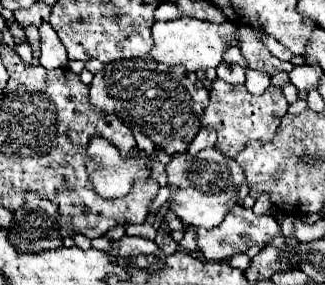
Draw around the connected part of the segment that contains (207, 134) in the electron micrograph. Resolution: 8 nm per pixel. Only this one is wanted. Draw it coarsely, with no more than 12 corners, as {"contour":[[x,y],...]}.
{"contour":[[203,127],[189,145],[189,153],[215,145],[215,129]]}

